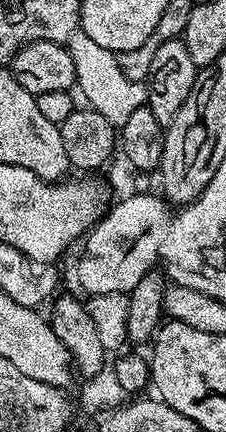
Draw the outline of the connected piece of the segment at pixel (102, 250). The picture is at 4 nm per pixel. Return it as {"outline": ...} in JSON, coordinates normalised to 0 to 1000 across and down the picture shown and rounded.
{"outline":[[[575,451],[558,465],[535,465],[518,477],[504,472],[434,509],[429,519],[394,532],[372,551],[376,588],[341,613],[341,641],[358,660],[381,669],[381,681],[416,678],[566,678],[681,620],[695,593],[730,567],[730,481],[735,468],[708,454]]]}

